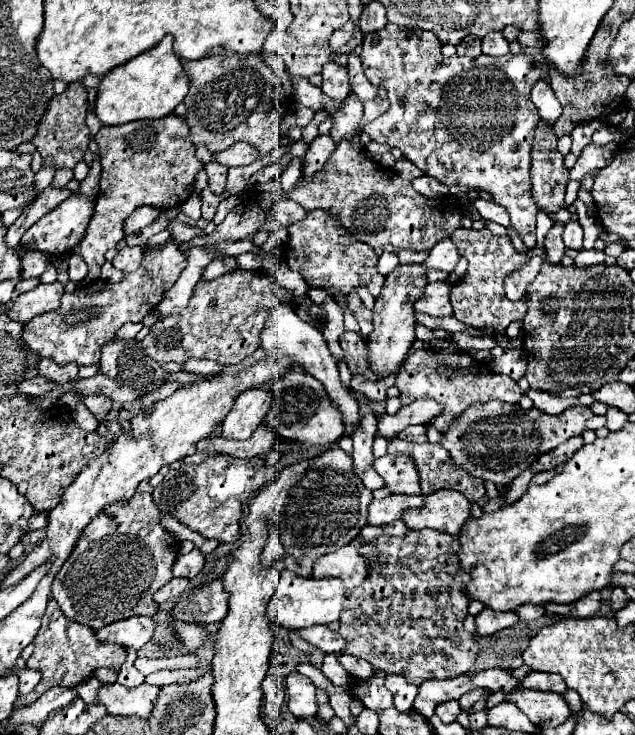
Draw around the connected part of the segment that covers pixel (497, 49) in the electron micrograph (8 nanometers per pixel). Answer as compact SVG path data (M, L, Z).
M489 32L483 38L483 54L487 56L505 56L509 52L509 42L501 32Z

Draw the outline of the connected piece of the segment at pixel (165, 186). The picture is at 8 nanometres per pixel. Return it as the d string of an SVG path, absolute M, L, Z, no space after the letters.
M169 114L157 120L137 120L115 128L101 126L95 134L101 152L101 186L95 214L89 222L85 238L73 248L73 254L85 258L89 266L87 280L97 280L105 262L105 252L123 238L123 220L139 206L153 206L159 210L183 204L191 192L193 182L203 168L195 156L195 146L189 138L185 118Z

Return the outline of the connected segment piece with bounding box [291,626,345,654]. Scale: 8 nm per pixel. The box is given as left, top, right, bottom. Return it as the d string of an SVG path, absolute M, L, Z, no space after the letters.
M309 626L301 630L291 630L299 634L303 640L313 644L315 648L327 652L327 654L339 654L345 648L345 640L339 636L339 632L329 630L327 626Z

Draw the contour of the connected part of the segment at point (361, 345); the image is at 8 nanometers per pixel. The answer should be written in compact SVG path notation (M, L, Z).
M343 332L343 336L339 338L339 344L343 348L345 362L351 370L351 374L363 374L363 376L371 378L371 372L367 372L367 350L365 350L365 342L363 342L361 334Z

